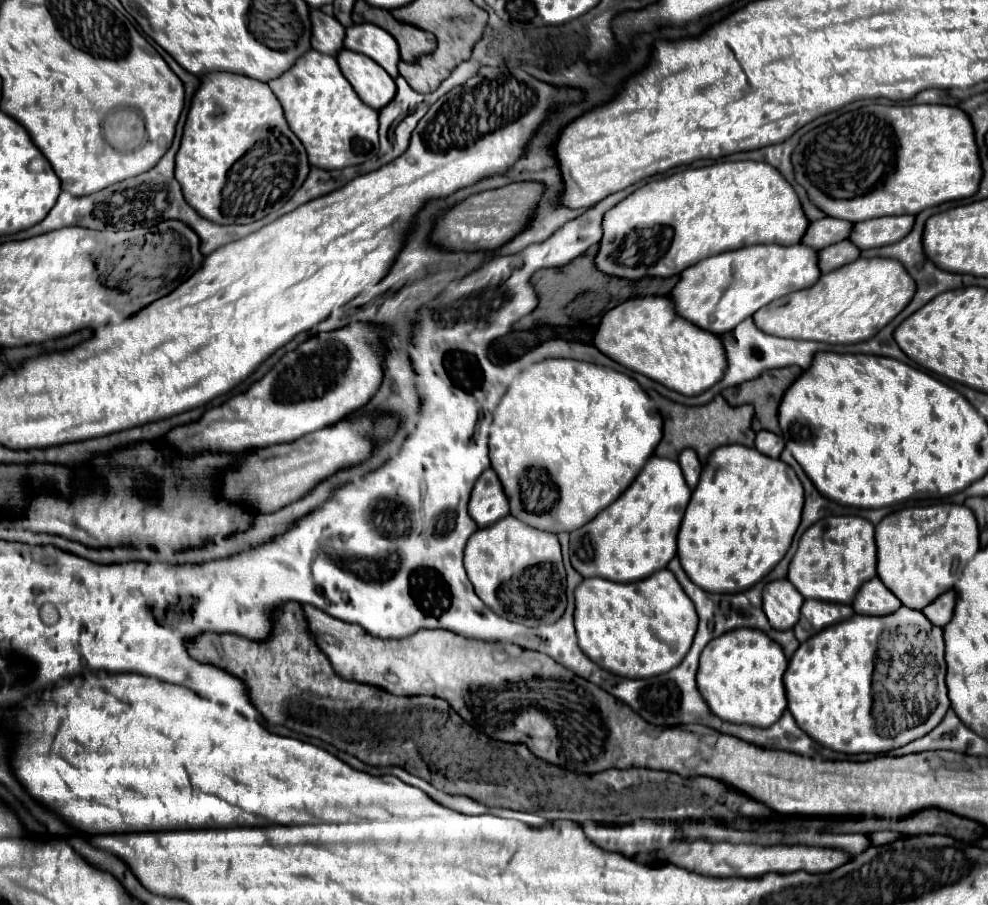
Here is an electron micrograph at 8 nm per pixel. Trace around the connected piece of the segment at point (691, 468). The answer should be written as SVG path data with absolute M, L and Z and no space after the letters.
M685 449L681 451L679 455L679 465L681 465L681 471L683 471L683 477L687 481L687 485L691 489L695 489L697 481L699 481L699 475L701 475L701 463L697 459L697 453L693 449Z

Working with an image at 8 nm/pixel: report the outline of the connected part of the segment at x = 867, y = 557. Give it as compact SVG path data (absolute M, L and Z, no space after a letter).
M829 515L811 525L799 539L799 547L789 565L787 579L805 599L821 599L849 605L859 587L877 575L875 525L863 517Z

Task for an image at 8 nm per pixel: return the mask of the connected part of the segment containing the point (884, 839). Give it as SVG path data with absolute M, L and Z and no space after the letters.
M873 831L867 837L869 837L869 841L871 841L873 847L879 847L883 843L893 843L897 839L903 839L905 835L903 833L897 833L897 831Z

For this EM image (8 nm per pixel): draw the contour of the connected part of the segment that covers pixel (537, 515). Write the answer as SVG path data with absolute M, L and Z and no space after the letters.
M545 359L527 367L493 411L489 459L509 499L511 515L551 533L575 531L609 507L635 479L663 437L663 419L635 379L609 367L575 359Z

